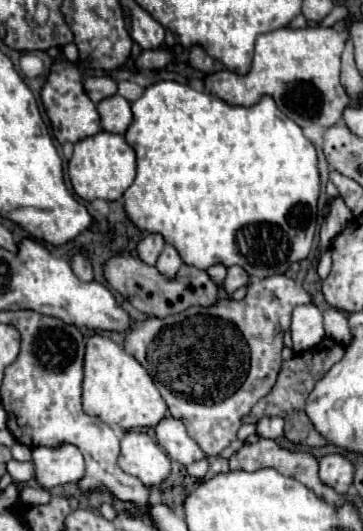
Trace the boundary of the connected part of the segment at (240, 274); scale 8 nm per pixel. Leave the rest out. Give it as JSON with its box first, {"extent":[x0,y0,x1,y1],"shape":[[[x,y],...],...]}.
{"extent":[222,266,250,294],"shape":[[[230,266],[228,268],[228,276],[226,276],[226,280],[222,282],[222,286],[224,286],[224,290],[228,292],[228,294],[232,294],[234,290],[238,290],[240,286],[248,286],[250,284],[250,276],[248,276],[248,272],[244,270],[244,268],[240,268],[240,266]]]}

